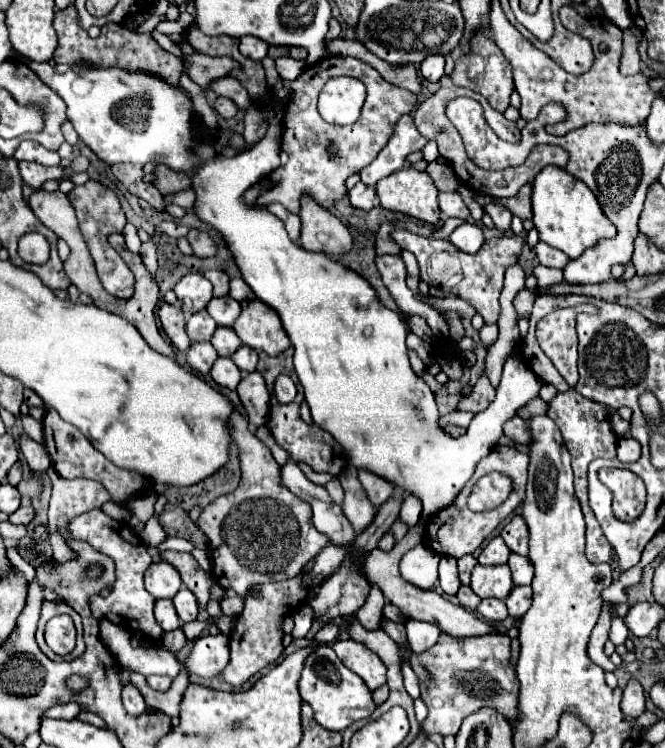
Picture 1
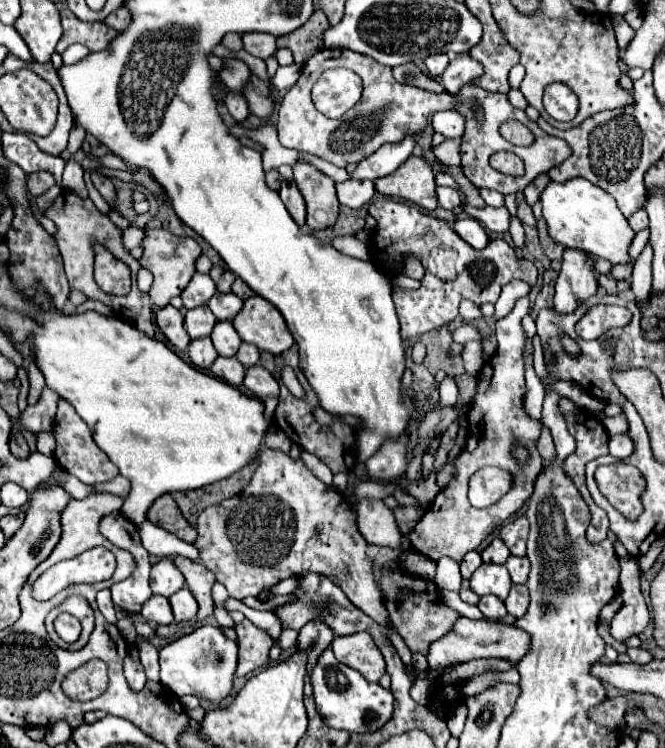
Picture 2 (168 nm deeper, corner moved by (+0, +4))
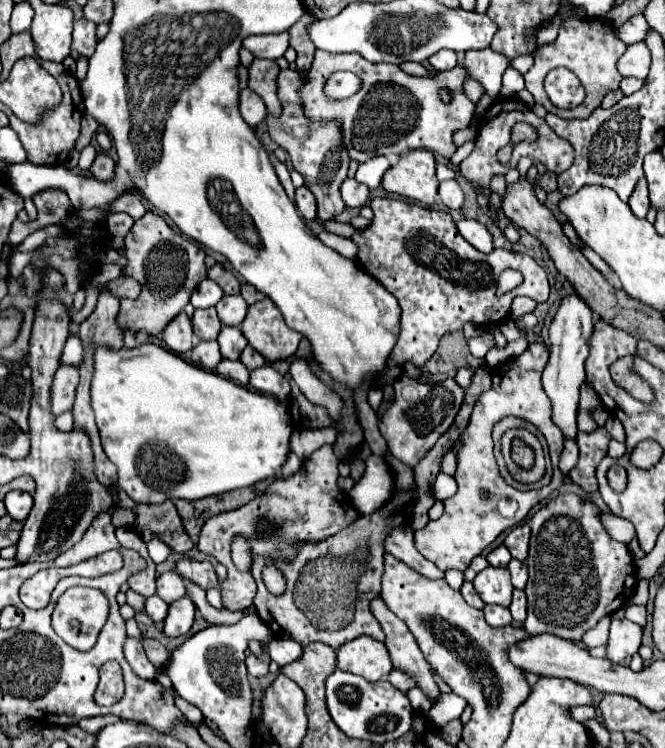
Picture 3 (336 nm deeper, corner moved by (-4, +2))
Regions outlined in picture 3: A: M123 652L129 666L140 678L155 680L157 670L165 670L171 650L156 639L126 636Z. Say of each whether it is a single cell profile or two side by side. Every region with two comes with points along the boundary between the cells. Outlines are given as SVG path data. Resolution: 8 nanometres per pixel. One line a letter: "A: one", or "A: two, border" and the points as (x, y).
A: two, border (143, 640), (142, 648), (147, 660), (156, 670)

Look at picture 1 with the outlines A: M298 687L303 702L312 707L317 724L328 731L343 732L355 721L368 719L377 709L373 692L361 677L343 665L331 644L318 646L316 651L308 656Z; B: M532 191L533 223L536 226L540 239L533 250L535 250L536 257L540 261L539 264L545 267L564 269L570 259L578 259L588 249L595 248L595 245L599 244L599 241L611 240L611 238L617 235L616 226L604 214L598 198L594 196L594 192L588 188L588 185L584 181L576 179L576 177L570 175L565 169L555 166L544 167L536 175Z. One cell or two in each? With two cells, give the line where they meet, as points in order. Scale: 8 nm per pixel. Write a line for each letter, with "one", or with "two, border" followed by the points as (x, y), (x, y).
A: one
B: two, border (540, 241), (543, 240), (550, 246), (562, 250), (570, 258)

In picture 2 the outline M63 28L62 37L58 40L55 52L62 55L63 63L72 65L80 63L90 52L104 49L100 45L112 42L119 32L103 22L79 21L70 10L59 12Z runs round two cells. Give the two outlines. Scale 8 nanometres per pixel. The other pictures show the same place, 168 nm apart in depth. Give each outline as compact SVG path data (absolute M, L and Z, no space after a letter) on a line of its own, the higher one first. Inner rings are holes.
M68 9L60 11L59 14L63 34L55 48L58 54L64 53L69 45L75 43L86 45L91 52L101 51L104 47L100 45L112 42L119 35L116 29L108 27L106 23L79 21Z
M75 43L69 45L64 53L61 53L63 63L66 65L72 65L75 63L80 63L83 61L83 58L88 57L90 54L90 49L86 45L81 45L80 43Z

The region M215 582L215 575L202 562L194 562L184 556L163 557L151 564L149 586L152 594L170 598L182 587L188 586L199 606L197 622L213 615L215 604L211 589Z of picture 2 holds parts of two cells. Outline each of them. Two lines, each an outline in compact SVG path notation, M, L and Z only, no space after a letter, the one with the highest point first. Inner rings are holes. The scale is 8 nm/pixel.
M184 556L173 558L174 564L180 569L185 578L185 586L196 598L199 609L197 613L197 622L204 621L207 617L213 615L215 604L211 596L211 589L216 582L215 575L209 569L206 569L202 562L194 562Z
M163 557L159 558L154 565L151 564L149 586L153 595L170 598L185 586L185 578L174 564L173 558Z

